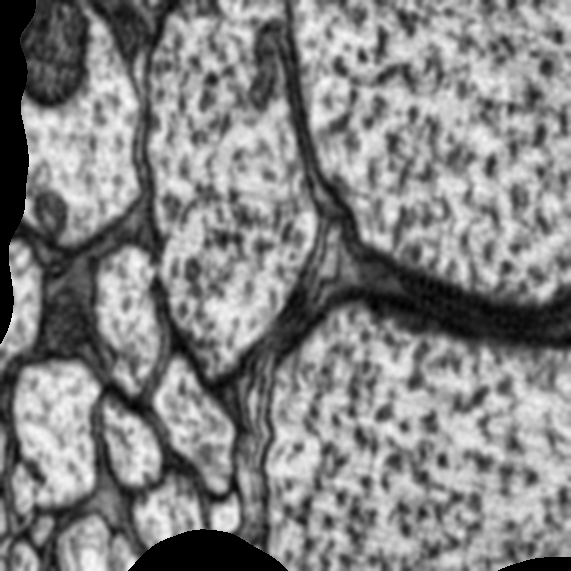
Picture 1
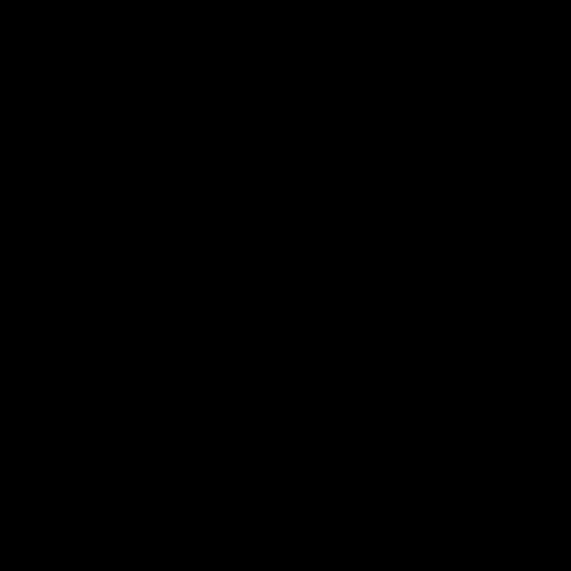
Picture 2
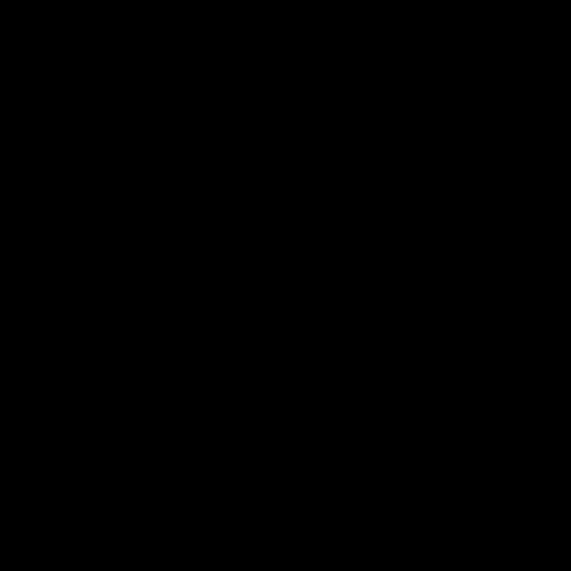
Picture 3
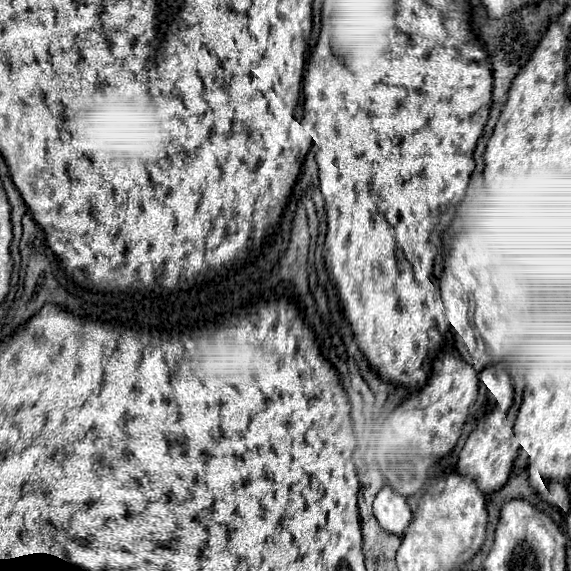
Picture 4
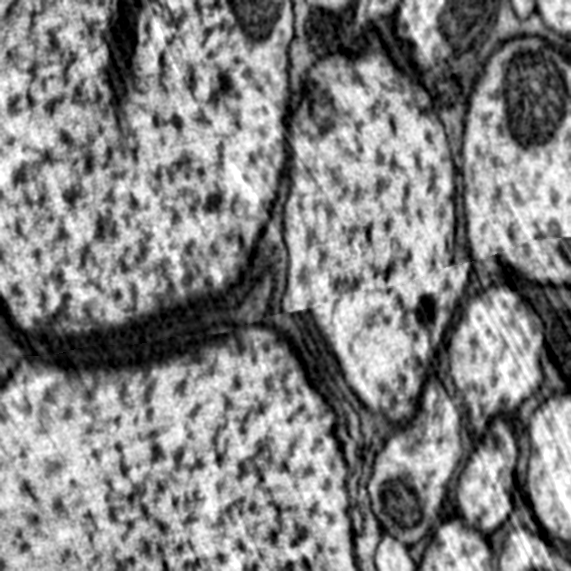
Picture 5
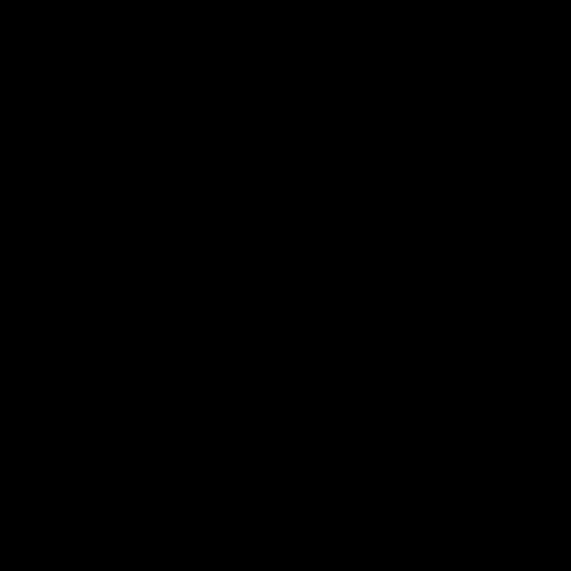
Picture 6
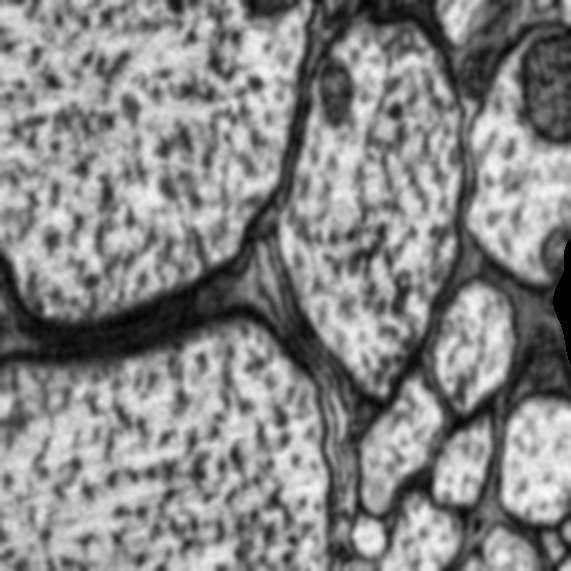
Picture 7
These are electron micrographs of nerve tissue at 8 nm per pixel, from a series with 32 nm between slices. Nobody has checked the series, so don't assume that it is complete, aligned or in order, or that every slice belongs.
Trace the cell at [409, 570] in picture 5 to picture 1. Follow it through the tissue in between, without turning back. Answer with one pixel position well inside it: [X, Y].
[224, 518]

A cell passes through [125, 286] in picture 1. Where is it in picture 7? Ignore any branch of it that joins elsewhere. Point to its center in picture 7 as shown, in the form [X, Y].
[475, 343]

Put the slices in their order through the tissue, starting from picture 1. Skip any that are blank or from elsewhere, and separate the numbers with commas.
1, 7, 4, 5

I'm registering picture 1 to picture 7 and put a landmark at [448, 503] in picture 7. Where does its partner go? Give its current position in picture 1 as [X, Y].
[146, 488]

